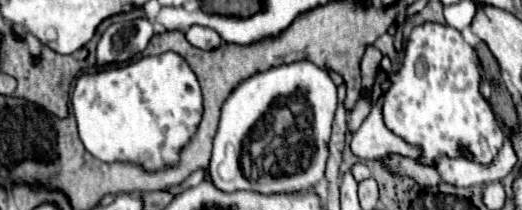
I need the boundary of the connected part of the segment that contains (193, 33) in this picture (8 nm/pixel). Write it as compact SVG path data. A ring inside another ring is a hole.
M190 26L186 32L186 40L202 50L208 48L216 48L220 46L220 36L216 32L212 32L212 28L204 28L204 26Z

